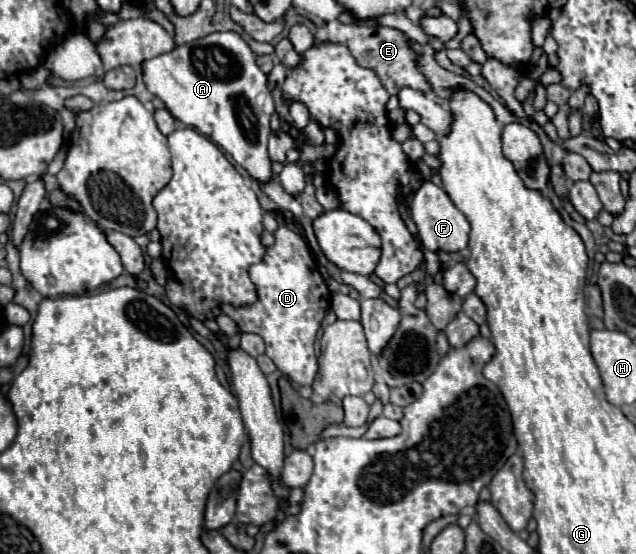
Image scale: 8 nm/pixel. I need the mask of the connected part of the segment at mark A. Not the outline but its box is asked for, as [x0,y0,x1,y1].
[142,34,274,184]

